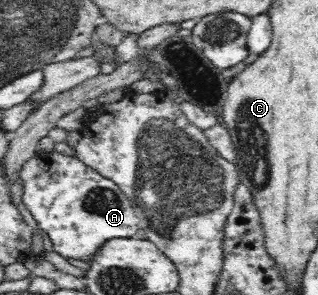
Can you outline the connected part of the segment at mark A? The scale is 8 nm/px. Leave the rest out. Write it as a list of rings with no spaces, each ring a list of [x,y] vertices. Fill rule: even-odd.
[[[55,150],[34,153],[24,162],[18,177],[22,181],[22,203],[49,239],[52,249],[64,257],[67,264],[88,269],[108,241],[134,238],[138,233],[139,216],[131,199],[114,181],[75,155],[64,155]]]

